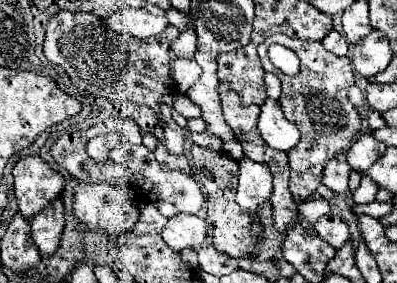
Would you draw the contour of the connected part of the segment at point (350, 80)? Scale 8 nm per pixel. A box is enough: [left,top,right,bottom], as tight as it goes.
[258,35,362,203]

